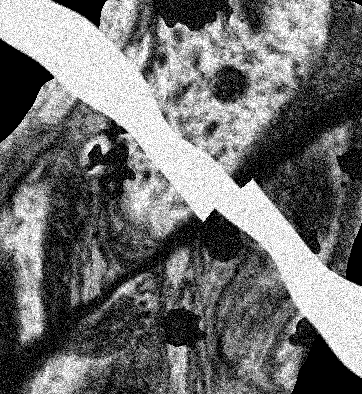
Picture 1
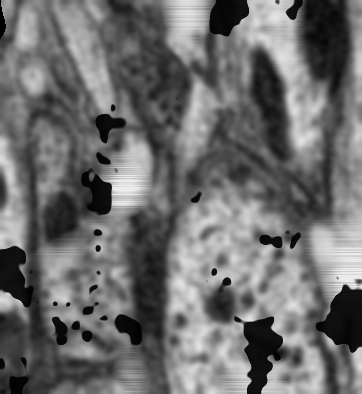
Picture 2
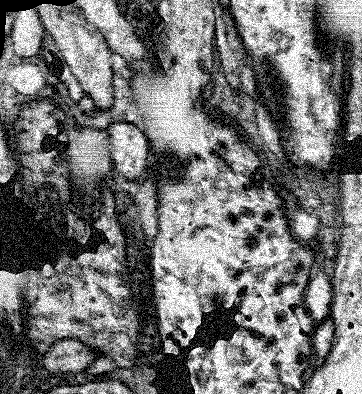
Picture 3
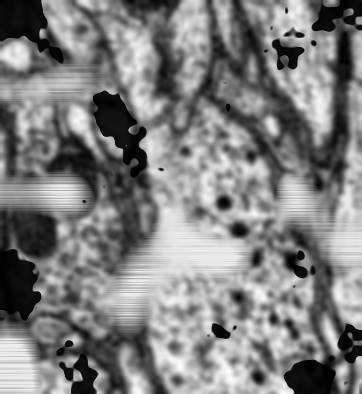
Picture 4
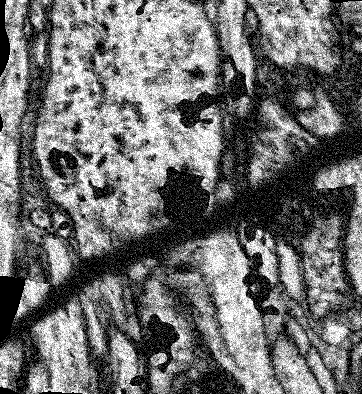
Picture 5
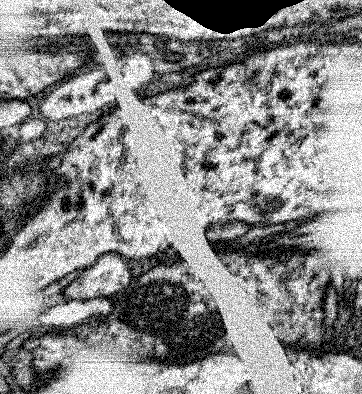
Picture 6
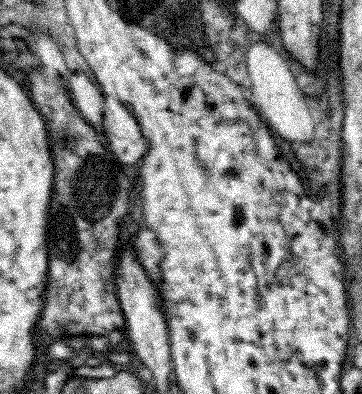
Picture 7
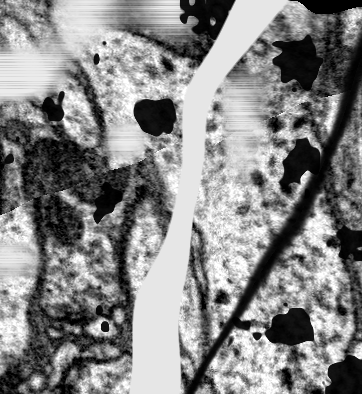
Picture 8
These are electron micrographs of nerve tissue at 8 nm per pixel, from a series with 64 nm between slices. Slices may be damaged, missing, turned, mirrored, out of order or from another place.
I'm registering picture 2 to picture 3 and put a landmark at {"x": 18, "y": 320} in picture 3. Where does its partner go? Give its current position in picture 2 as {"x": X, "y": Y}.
{"x": 28, "y": 312}

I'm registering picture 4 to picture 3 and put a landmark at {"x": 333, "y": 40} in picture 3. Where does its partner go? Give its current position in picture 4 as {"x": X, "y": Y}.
{"x": 334, "y": 65}

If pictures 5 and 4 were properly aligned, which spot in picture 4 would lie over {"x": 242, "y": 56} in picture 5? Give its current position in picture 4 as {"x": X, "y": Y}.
{"x": 129, "y": 363}

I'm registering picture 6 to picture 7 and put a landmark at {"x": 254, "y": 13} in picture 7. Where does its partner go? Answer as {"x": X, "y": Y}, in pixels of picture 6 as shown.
{"x": 4, "y": 111}

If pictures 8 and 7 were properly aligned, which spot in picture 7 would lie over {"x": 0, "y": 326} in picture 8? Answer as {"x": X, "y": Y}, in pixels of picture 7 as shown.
{"x": 1, "y": 344}

